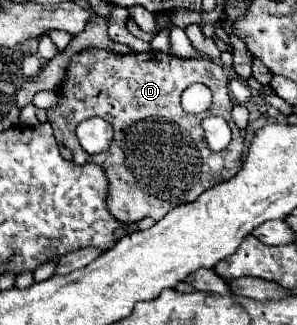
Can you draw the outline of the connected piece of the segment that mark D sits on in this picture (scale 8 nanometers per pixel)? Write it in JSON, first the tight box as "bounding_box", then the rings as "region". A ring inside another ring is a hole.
{"bounding_box":[46,49,244,223],"region":[[[84,49],[76,53],[68,67],[64,81],[58,89],[58,105],[46,109],[48,123],[54,129],[54,137],[58,143],[64,143],[74,153],[76,165],[96,163],[104,169],[108,177],[108,211],[122,223],[134,223],[144,217],[152,217],[160,221],[170,209],[174,209],[180,203],[192,203],[200,197],[200,193],[212,189],[212,185],[218,185],[220,181],[232,179],[240,165],[242,165],[242,153],[244,153],[244,139],[240,135],[240,129],[234,125],[230,117],[230,95],[228,95],[228,75],[226,71],[216,65],[212,59],[180,59],[174,55],[148,51],[148,53],[128,53],[118,55],[104,49]],[[192,83],[204,83],[212,91],[212,105],[208,111],[200,115],[190,115],[180,105],[180,95],[186,87]],[[80,115],[88,117],[102,117],[108,121],[114,129],[112,145],[96,155],[88,155],[76,137],[76,127],[80,123]],[[210,115],[220,115],[228,121],[232,129],[232,141],[228,149],[220,153],[212,153],[202,139],[200,121]]]}

